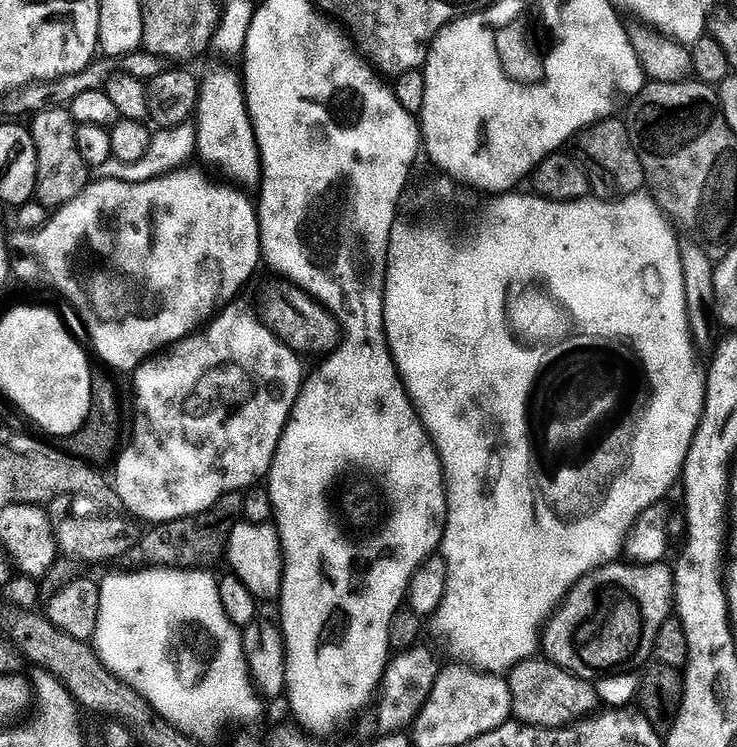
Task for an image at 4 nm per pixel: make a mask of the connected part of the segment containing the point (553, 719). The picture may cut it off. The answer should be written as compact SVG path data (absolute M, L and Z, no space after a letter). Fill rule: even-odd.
M525 661L512 674L512 710L517 721L528 727L562 730L564 726L577 723L589 717L588 708L596 710L600 701L596 687L591 681L571 675L564 668L557 668L550 662L535 666L535 661Z

